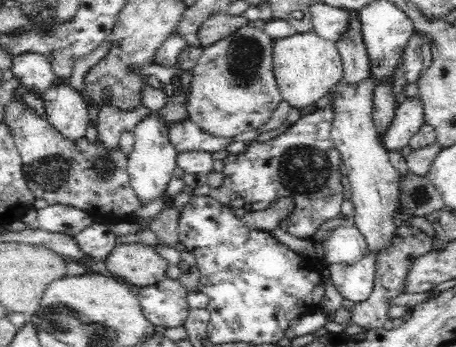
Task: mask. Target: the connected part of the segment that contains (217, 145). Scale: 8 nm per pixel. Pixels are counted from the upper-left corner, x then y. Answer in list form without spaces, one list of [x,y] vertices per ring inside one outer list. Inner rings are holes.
[[[191,119],[172,123],[170,127],[170,144],[180,153],[196,151],[215,153],[225,151],[233,139],[230,137],[214,137],[202,132]]]

